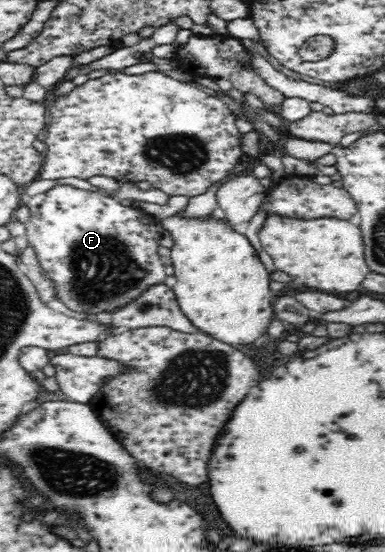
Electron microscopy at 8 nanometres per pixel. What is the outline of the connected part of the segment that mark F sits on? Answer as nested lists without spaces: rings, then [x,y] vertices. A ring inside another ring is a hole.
[[[57,185],[39,193],[31,197],[27,206],[31,212],[25,224],[28,243],[35,249],[42,271],[55,283],[56,297],[69,309],[101,313],[121,308],[152,285],[165,281],[165,265],[157,254],[158,236],[164,230],[162,222],[137,211],[137,207],[131,209],[107,194],[91,193],[71,185]]]

